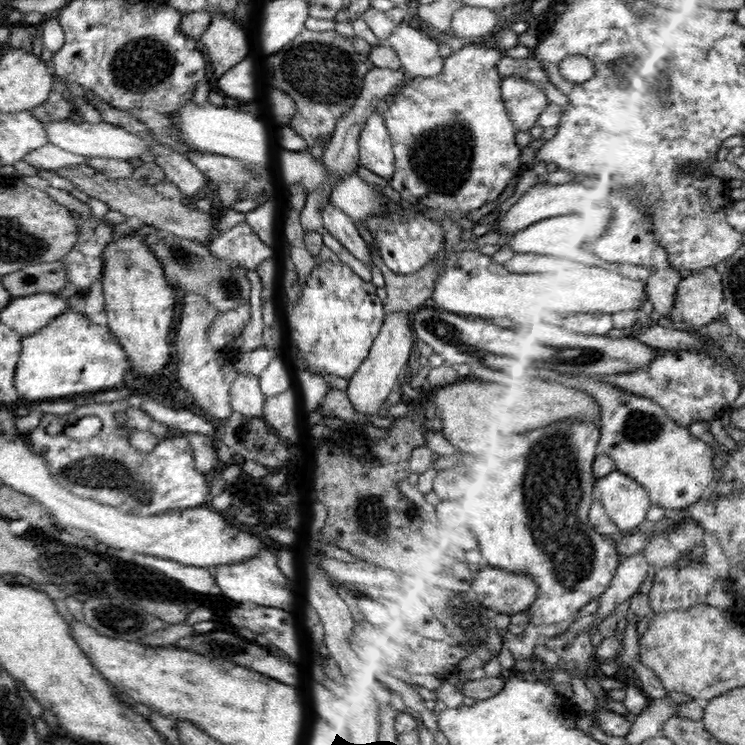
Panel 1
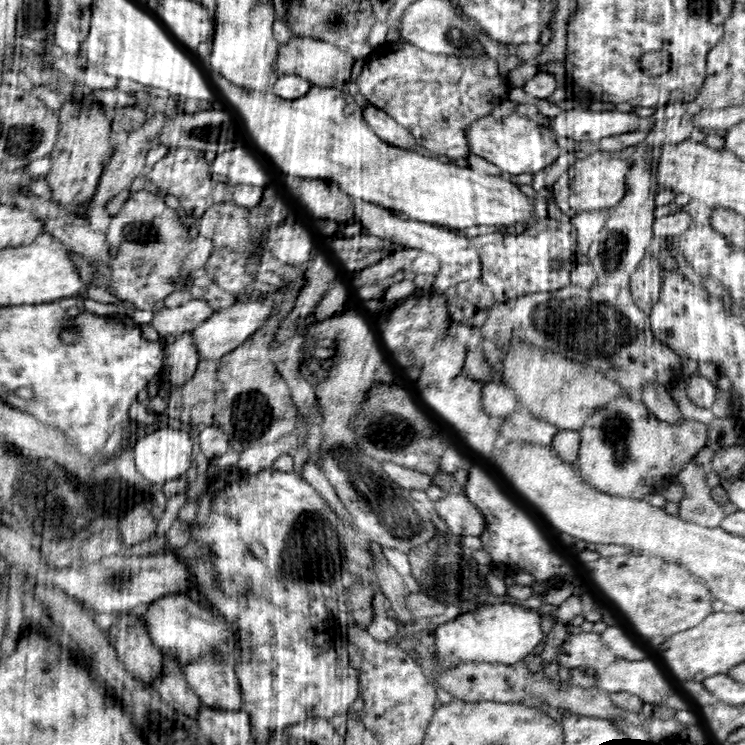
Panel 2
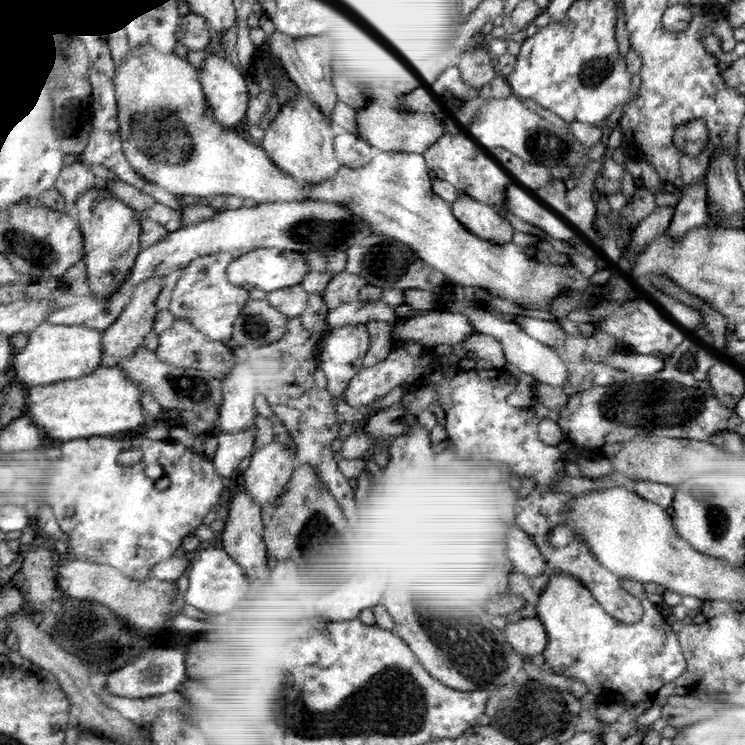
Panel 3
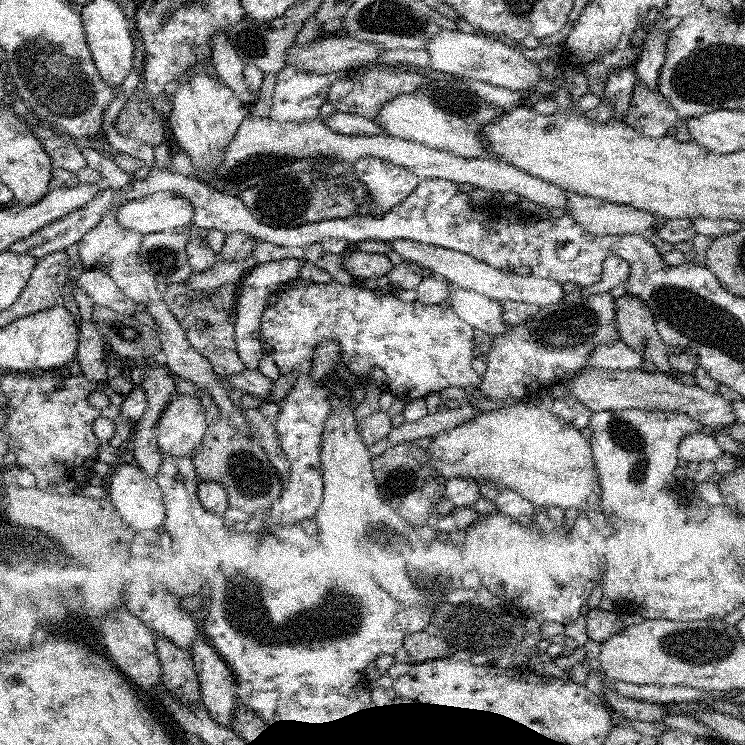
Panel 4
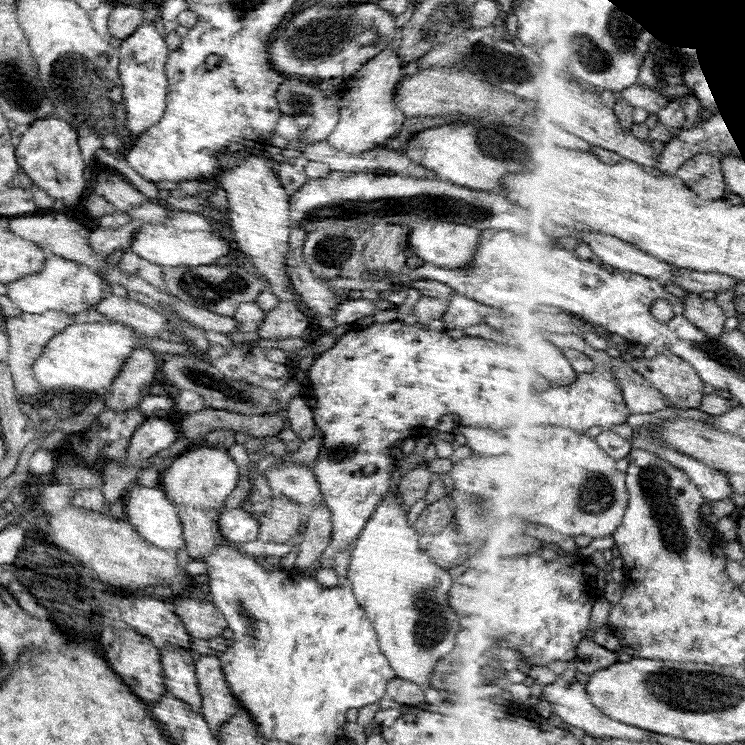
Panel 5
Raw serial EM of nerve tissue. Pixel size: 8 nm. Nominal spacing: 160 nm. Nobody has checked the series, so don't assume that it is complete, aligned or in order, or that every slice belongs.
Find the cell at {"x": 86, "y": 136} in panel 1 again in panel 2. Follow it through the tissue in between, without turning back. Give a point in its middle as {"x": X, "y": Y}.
{"x": 146, "y": 32}

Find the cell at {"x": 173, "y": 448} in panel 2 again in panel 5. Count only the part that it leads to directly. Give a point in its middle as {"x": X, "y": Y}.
{"x": 151, "y": 513}

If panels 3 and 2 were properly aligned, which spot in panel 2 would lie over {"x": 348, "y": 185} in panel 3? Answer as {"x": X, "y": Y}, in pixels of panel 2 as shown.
{"x": 280, "y": 116}

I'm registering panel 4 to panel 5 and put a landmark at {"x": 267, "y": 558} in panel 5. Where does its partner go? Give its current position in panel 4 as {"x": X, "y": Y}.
{"x": 235, "y": 519}

